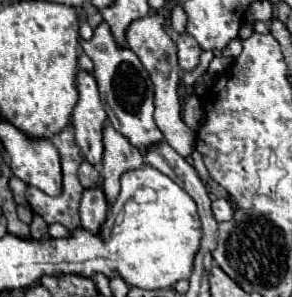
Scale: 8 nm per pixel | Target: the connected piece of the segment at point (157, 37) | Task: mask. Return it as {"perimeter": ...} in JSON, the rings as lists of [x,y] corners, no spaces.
{"perimeter":[[[144,16],[140,20],[134,20],[128,26],[126,32],[126,46],[140,58],[144,68],[150,74],[150,80],[154,84],[154,120],[160,132],[164,134],[164,140],[182,156],[188,158],[194,150],[194,138],[196,132],[190,130],[180,114],[180,96],[178,96],[178,86],[180,86],[180,66],[176,58],[176,44],[164,30],[164,18],[162,16]]]}

